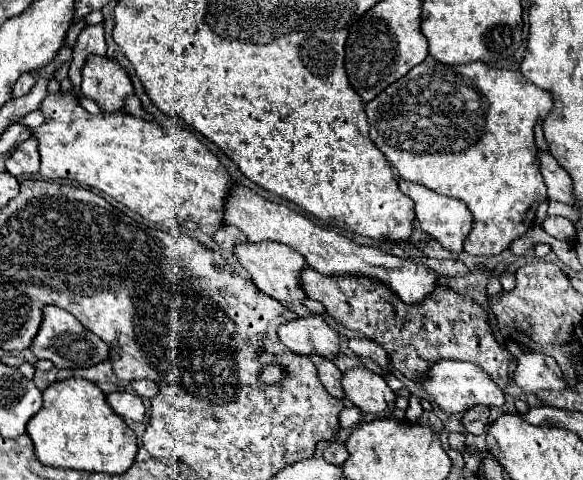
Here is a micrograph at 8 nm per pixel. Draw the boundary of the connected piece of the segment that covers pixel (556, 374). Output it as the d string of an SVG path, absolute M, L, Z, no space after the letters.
M506 341L506 349L516 359L514 381L524 393L556 391L566 387L562 371L550 355L522 351L514 341Z

